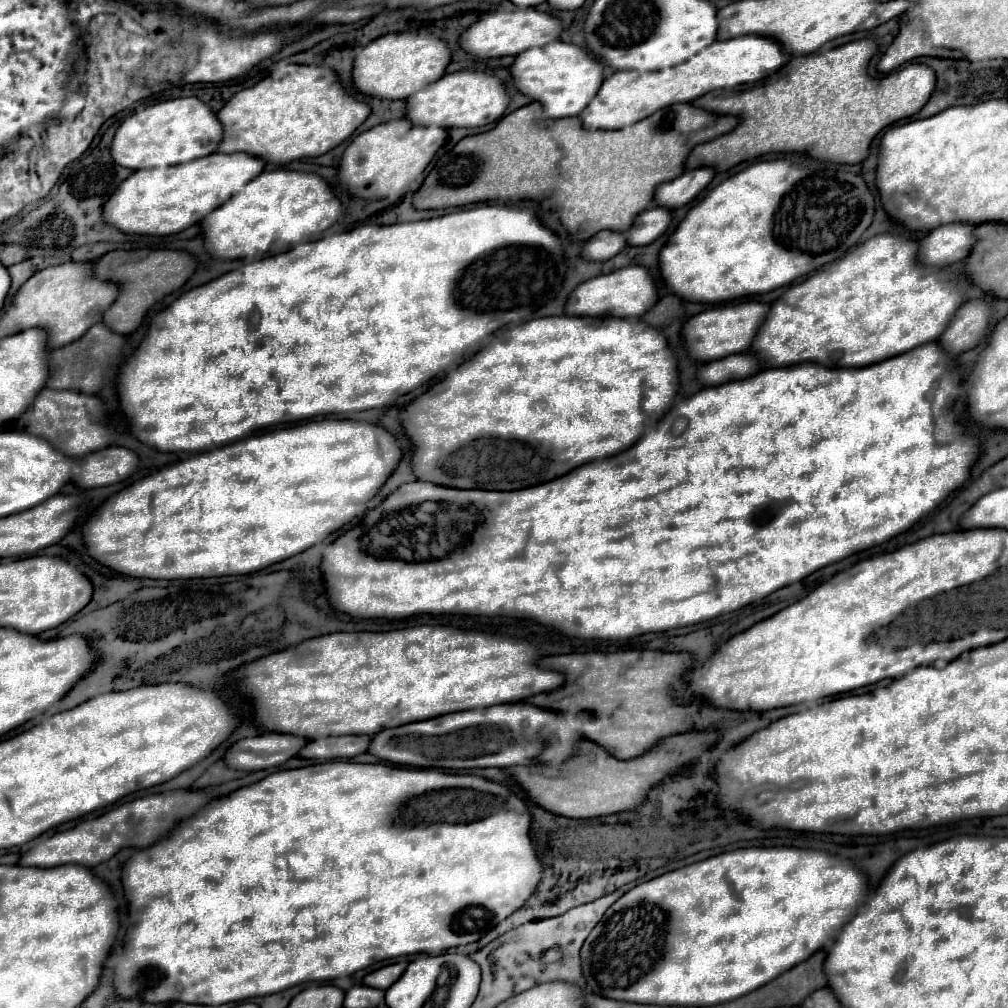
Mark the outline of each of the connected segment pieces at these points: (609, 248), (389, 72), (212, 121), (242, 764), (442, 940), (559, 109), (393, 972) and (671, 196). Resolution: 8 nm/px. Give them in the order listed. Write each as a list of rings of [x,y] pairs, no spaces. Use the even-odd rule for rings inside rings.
[[[599,231],[595,237],[591,237],[583,249],[583,255],[593,261],[607,261],[615,257],[619,251],[623,251],[627,245],[627,237],[619,231]]]
[[[421,31],[387,33],[359,51],[353,67],[353,83],[365,95],[381,99],[407,99],[425,85],[441,79],[451,63],[451,57],[453,51],[443,37]]]
[[[181,97],[155,103],[127,117],[115,133],[111,155],[117,165],[129,169],[149,169],[179,165],[217,151],[223,137],[223,125],[217,115],[197,97]]]
[[[263,733],[257,737],[237,741],[225,755],[225,763],[233,769],[259,771],[283,765],[287,759],[297,757],[309,743],[307,737],[287,733]]]
[[[329,761],[301,769],[277,771],[249,787],[237,789],[227,797],[213,801],[195,817],[183,821],[165,843],[159,841],[153,847],[134,851],[124,864],[122,876],[129,921],[120,921],[118,940],[121,942],[116,944],[109,959],[105,960],[104,970],[113,971],[115,991],[121,997],[139,997],[149,1003],[183,1001],[223,1005],[273,995],[301,983],[349,977],[355,971],[385,959],[415,953],[441,953],[449,947],[479,941],[485,933],[489,933],[489,927],[495,927],[499,921],[507,919],[525,905],[543,877],[541,869],[543,863],[539,861],[537,847],[531,837],[531,813],[525,801],[503,783],[495,783],[479,775],[453,775],[437,769],[411,769],[385,763],[361,765],[349,761]]]
[[[553,41],[545,47],[533,47],[517,55],[511,73],[517,89],[539,101],[547,117],[561,119],[579,115],[589,105],[605,79],[603,67],[603,61],[587,49],[573,43]]]
[[[399,961],[399,963],[393,963],[393,965],[387,965],[387,967],[381,967],[377,971],[371,971],[365,975],[363,983],[369,985],[369,987],[375,987],[375,989],[389,989],[389,985],[393,985],[393,981],[397,981],[401,977],[401,973],[407,969],[407,963],[405,961]]]
[[[699,167],[689,169],[681,177],[667,181],[657,189],[657,205],[669,205],[669,209],[677,209],[693,201],[715,177],[715,167]]]

